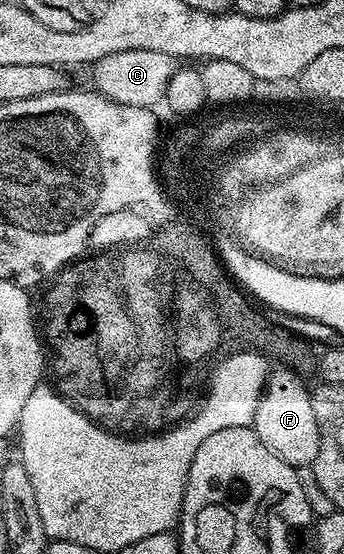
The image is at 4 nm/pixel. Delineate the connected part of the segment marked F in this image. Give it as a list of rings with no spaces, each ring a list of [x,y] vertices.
[[[290,371],[284,373],[272,372],[268,376],[266,386],[263,390],[263,398],[257,403],[257,415],[253,426],[255,433],[285,463],[293,466],[312,465],[317,459],[317,447],[319,446],[319,432],[317,431],[317,419],[313,415],[313,403],[311,402],[312,390],[306,389],[304,382],[298,376]]]

